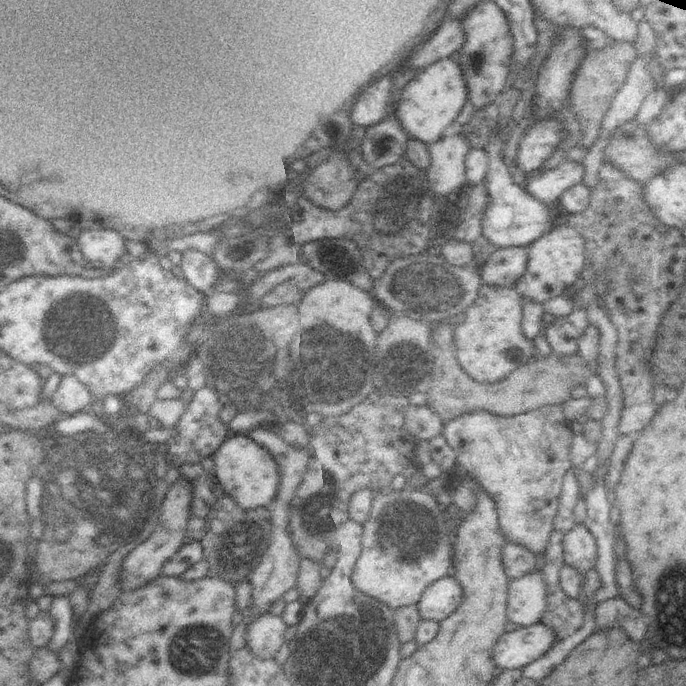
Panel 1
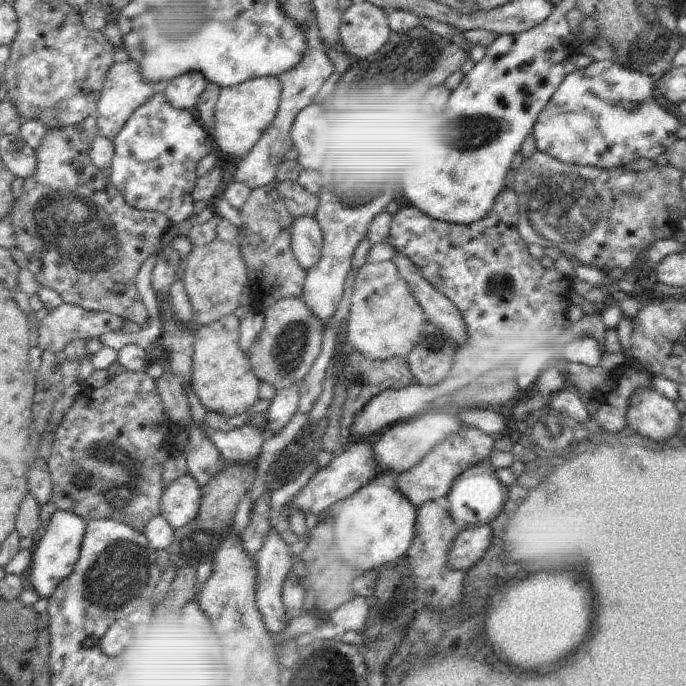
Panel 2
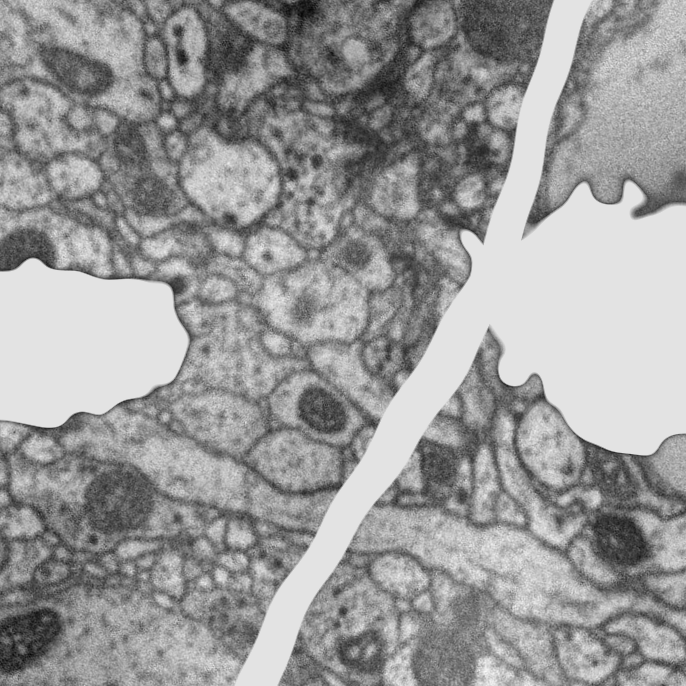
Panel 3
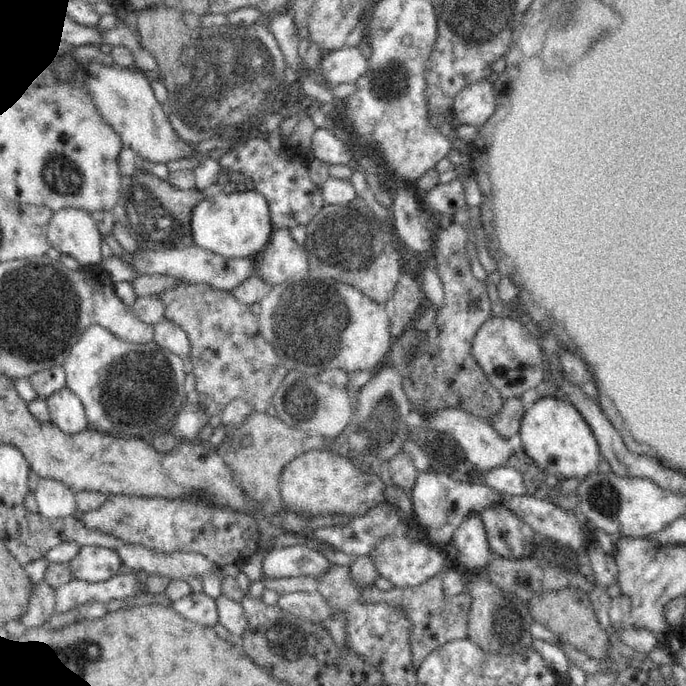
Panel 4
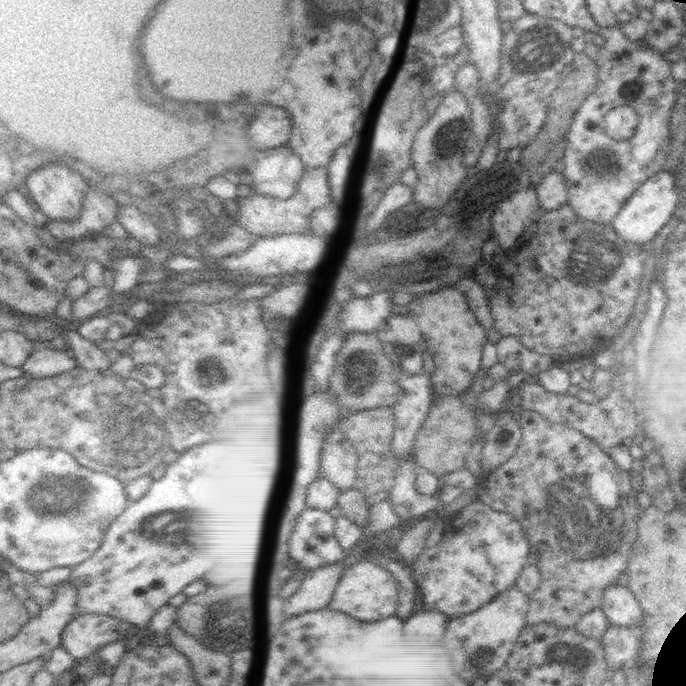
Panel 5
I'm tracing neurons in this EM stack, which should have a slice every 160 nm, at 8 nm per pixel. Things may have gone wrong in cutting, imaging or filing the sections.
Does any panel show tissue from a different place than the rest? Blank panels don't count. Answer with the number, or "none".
none

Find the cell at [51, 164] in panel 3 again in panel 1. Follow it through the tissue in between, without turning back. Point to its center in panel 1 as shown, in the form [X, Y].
[264, 634]

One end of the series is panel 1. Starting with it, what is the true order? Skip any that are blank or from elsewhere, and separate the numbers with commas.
1, 4, 3, 2, 5

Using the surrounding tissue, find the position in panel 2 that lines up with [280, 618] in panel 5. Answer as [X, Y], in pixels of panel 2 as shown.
[321, 61]

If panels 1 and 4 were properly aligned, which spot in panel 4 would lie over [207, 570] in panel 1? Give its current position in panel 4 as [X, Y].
[138, 188]

